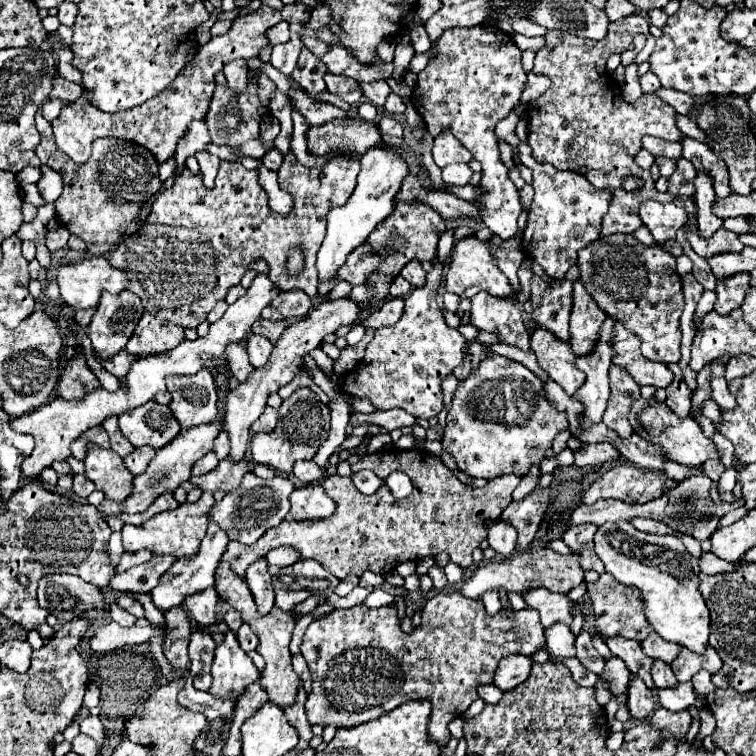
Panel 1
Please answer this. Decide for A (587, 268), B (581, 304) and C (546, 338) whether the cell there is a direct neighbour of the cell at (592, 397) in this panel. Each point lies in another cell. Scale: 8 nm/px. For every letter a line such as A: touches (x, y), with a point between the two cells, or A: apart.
A: touches (613, 316)
B: touches (596, 339)
C: touches (582, 372)

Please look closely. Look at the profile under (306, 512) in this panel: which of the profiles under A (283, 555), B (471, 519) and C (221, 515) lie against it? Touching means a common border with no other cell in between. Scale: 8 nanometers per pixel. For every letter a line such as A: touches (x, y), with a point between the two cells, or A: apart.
A: apart
B: touches (318, 519)
C: touches (289, 503)

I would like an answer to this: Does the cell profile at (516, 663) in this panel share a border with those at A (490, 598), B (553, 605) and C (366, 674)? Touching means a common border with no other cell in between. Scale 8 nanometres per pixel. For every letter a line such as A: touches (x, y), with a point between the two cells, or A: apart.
A: apart
B: apart
C: touches (504, 657)

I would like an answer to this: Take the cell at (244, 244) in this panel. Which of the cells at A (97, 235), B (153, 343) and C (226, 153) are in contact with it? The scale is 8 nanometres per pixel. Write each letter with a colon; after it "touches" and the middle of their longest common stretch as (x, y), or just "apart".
A: touches (117, 244)
B: touches (164, 319)
C: touches (230, 161)

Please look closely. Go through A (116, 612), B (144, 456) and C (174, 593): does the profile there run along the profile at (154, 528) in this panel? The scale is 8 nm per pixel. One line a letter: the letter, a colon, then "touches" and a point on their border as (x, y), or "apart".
A: apart
B: apart
C: touches (198, 547)

